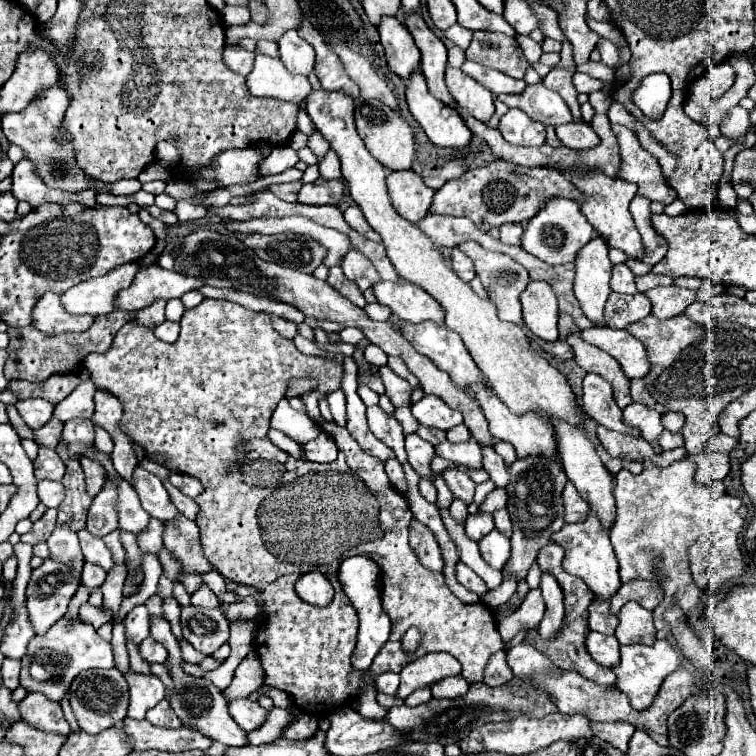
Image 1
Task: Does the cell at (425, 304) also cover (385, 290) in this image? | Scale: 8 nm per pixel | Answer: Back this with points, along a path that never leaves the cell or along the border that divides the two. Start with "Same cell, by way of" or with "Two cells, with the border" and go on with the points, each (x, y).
Same cell, by way of (403, 299)

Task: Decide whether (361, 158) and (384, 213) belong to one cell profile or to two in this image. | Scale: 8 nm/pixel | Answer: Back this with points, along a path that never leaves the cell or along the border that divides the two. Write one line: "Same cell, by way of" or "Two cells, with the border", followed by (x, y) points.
Same cell, by way of (370, 186)

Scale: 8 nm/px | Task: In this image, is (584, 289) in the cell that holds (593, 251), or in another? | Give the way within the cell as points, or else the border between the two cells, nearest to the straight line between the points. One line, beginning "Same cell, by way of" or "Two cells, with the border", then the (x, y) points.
Same cell, by way of (585, 269)

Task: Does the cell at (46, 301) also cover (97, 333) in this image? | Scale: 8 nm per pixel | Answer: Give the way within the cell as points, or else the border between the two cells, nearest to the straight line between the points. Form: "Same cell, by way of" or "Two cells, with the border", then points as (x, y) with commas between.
Two cells, with the border (32, 325), (36, 330), (45, 335), (60, 336), (60, 334), (65, 334), (66, 332), (87, 331), (93, 324), (94, 318)

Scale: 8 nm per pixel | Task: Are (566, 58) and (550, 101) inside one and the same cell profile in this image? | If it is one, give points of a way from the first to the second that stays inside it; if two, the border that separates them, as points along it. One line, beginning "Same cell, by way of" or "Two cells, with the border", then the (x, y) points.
Two cells, with the border (542, 82), (545, 84), (545, 87), (561, 95), (574, 115), (574, 122)

